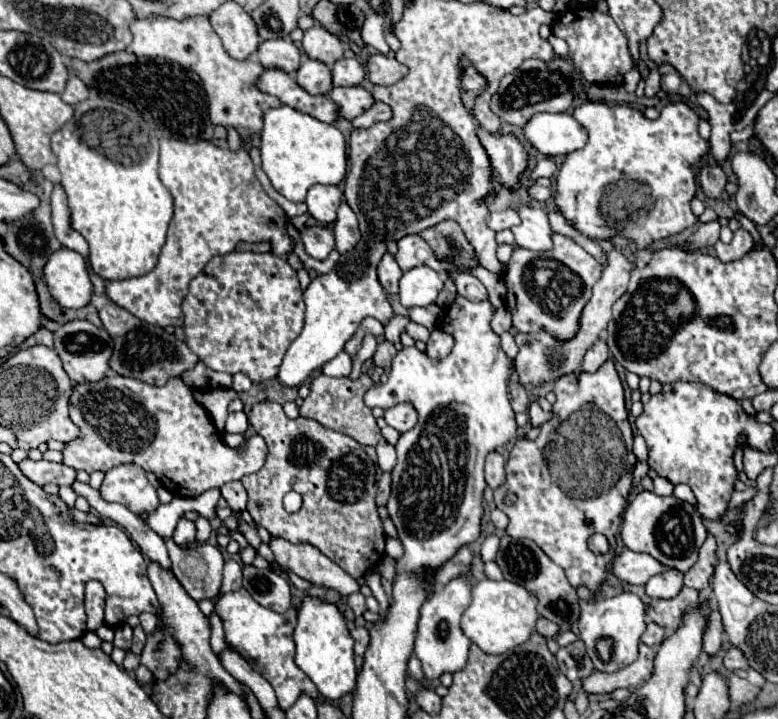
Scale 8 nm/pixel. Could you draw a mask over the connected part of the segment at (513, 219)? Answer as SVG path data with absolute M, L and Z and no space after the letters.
M506 208L506 210L500 210L500 212L492 212L490 214L490 220L488 220L488 226L496 232L504 230L504 228L512 228L512 226L518 226L520 224L520 218L518 218L518 212L512 210L512 208Z

